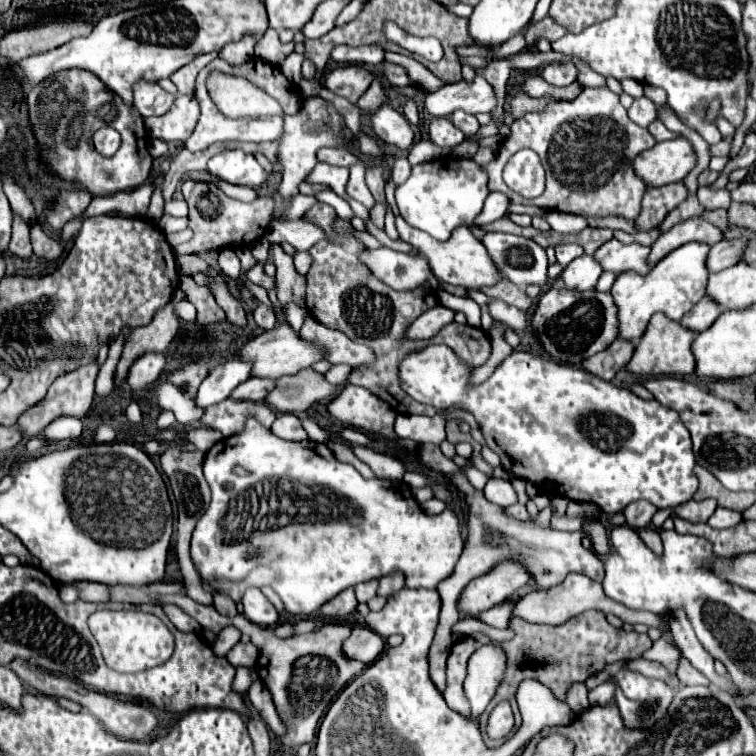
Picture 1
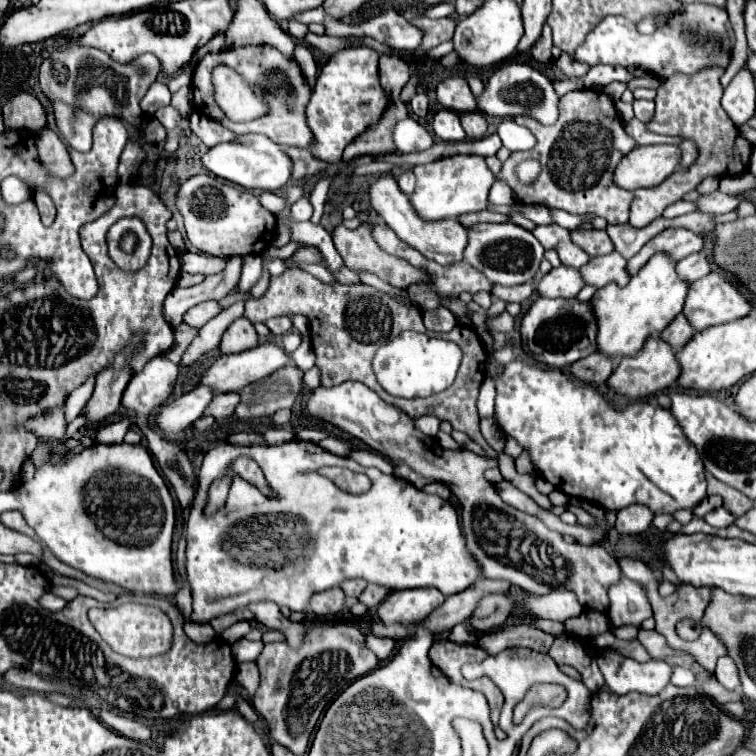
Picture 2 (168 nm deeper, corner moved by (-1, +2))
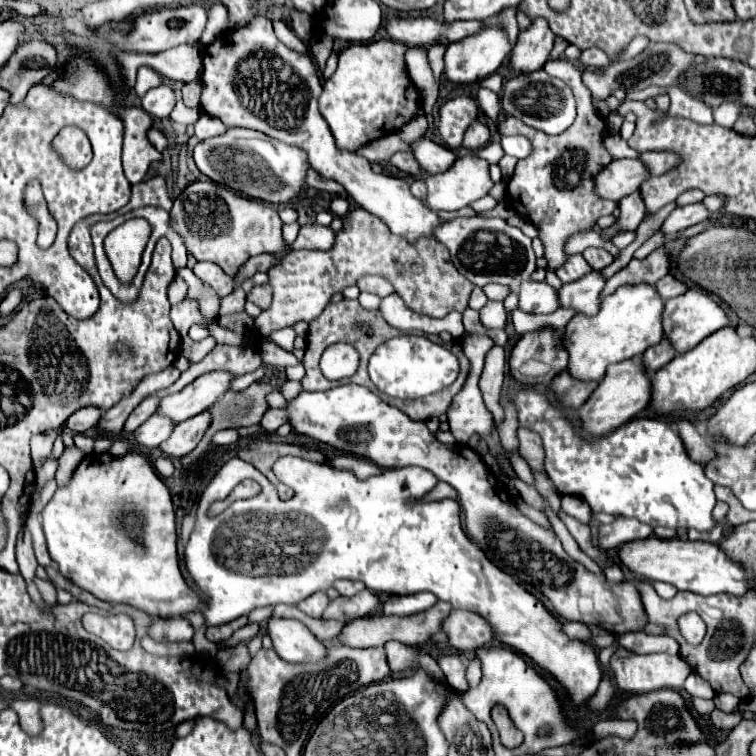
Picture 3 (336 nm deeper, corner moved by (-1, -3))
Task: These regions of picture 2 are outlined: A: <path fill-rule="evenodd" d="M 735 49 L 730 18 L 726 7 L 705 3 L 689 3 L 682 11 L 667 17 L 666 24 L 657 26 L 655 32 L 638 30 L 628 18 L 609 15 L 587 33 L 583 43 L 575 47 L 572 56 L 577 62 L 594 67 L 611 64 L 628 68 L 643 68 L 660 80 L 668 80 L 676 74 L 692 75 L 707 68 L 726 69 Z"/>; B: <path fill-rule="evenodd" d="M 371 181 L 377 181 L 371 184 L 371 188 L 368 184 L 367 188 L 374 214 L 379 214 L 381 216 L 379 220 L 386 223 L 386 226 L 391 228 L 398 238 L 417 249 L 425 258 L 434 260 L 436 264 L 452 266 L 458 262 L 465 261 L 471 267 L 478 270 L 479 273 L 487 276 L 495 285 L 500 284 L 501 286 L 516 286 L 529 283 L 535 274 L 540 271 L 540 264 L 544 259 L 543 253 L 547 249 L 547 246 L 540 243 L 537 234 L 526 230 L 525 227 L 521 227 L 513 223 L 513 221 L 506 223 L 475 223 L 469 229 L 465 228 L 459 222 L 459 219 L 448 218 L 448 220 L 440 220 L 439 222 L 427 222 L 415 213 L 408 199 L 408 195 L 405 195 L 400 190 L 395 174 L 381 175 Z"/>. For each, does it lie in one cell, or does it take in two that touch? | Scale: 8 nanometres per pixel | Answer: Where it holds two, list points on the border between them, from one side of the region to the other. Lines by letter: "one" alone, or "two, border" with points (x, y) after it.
A: one
B: two, border (468, 229), (467, 243), (463, 249), (464, 260)

